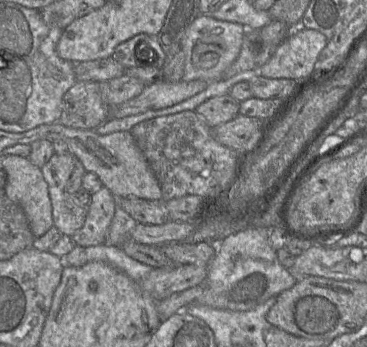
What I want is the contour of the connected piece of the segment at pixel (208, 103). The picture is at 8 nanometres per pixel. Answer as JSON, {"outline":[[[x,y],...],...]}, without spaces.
{"outline":[[[224,94],[207,99],[196,107],[195,112],[213,128],[236,117],[239,114],[239,106],[239,101],[230,94]]]}

